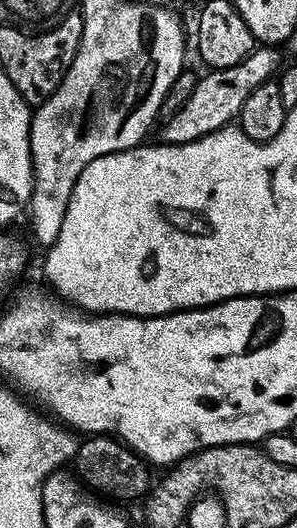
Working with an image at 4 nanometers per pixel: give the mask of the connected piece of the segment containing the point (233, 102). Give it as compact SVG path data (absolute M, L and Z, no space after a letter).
M260 45L250 53L250 57L246 57L246 61L230 65L230 69L205 70L203 72L205 75L193 85L192 92L185 97L184 104L164 124L163 122L159 124L159 127L161 126L159 142L186 145L239 120L246 97L250 97L250 93L254 93L258 85L269 82L277 74L281 63L280 55L276 51L279 50L275 46Z

